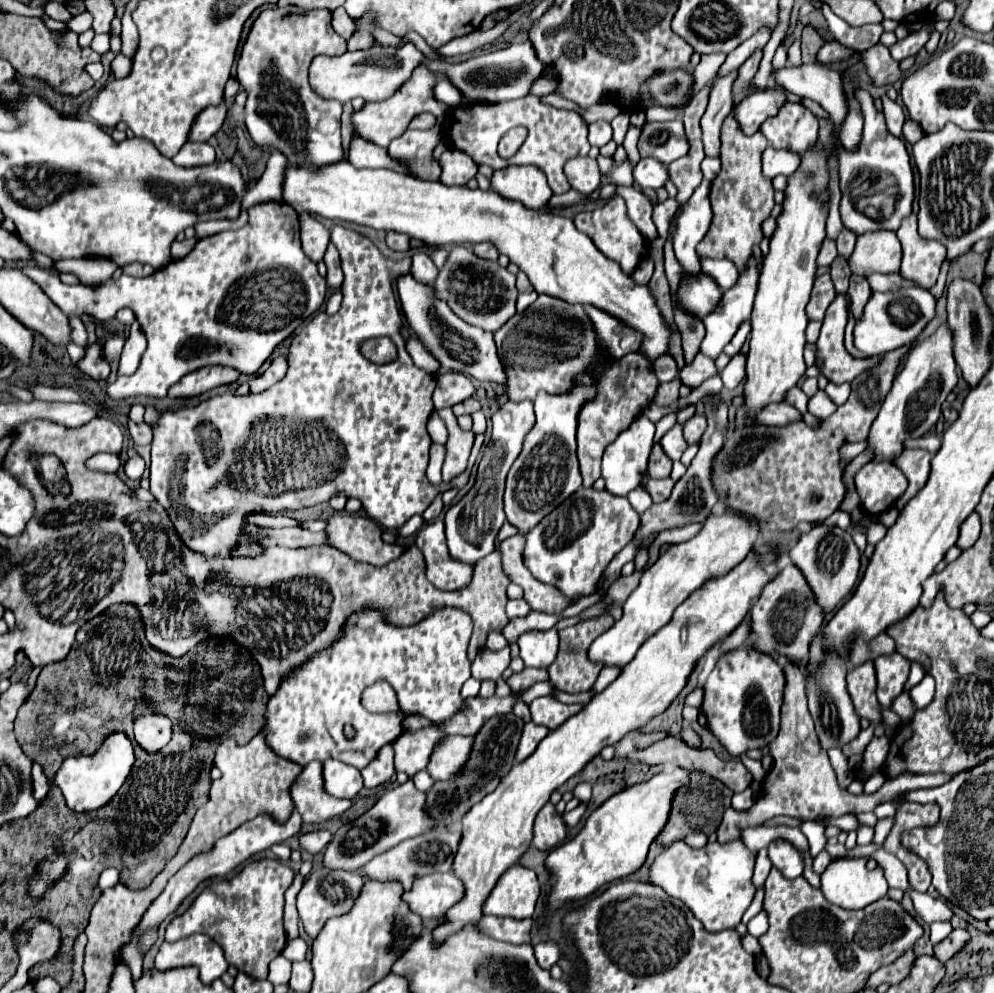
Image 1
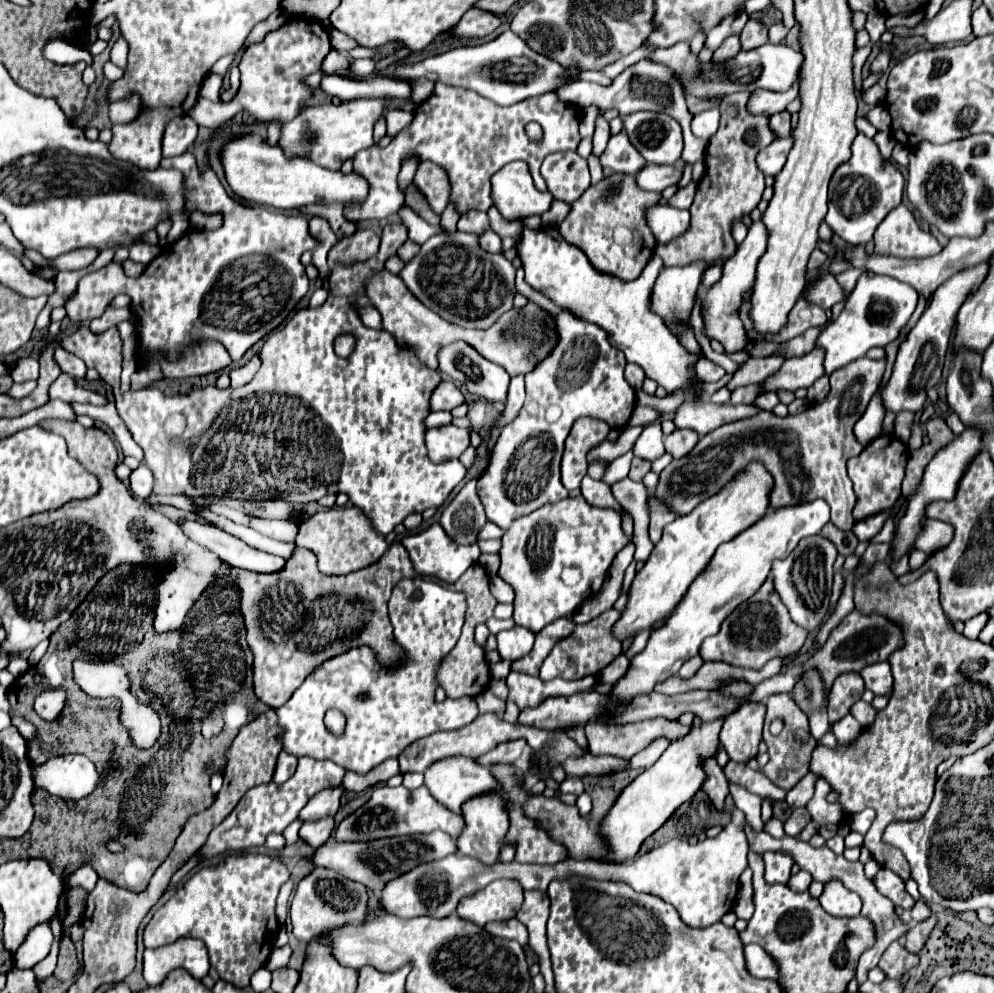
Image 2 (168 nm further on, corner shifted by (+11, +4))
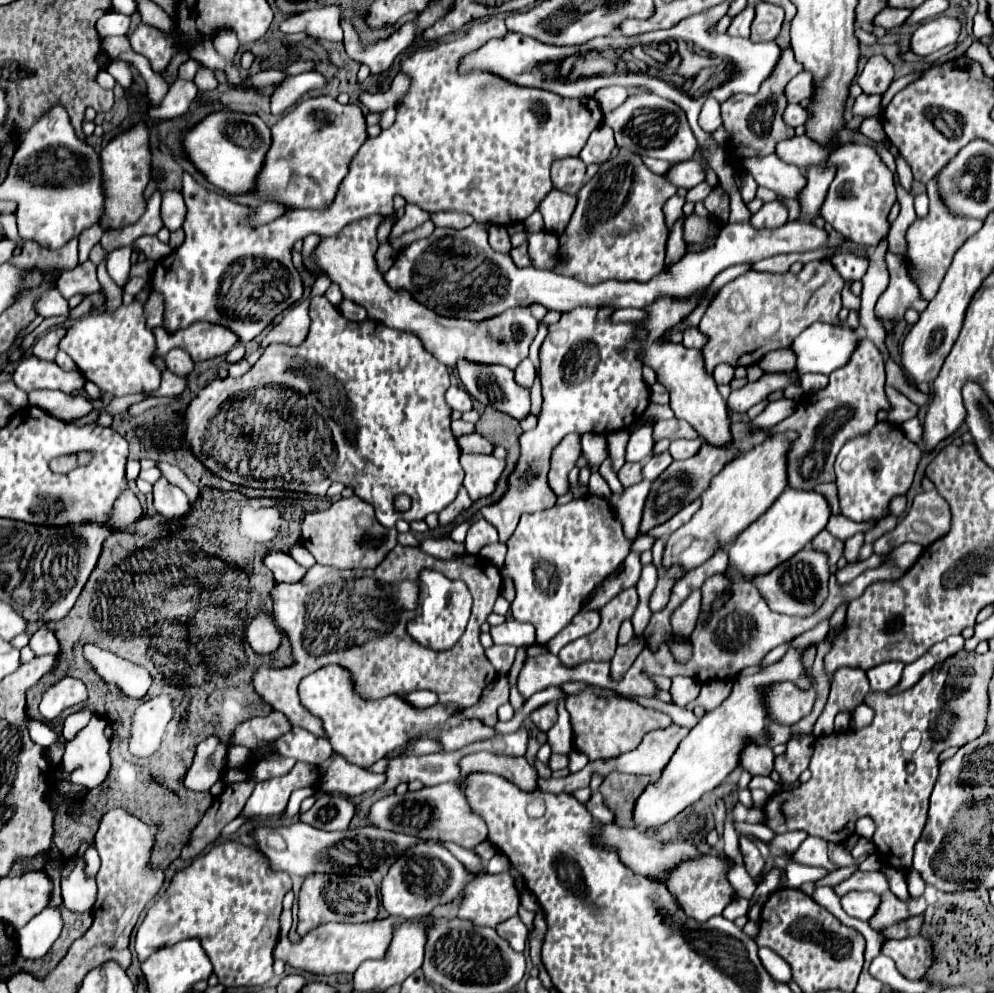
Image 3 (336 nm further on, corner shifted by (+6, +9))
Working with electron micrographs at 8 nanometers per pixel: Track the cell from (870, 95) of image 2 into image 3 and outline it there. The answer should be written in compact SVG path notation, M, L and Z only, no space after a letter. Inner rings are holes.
M859 95L853 103L853 117L877 117L881 113L881 95Z

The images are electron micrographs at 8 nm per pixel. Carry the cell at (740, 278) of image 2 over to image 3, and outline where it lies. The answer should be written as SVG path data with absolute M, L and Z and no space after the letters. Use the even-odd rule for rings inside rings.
M781 199L765 203L755 215L751 215L755 227L781 227L787 221L787 207Z

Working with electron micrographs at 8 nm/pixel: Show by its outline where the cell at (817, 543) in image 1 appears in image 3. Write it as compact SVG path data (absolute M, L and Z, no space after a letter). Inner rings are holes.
M805 547L793 559L777 565L777 569L769 571L765 577L753 577L751 583L757 585L757 591L761 593L761 597L765 597L765 603L769 605L771 611L805 617L813 615L827 599L827 579L829 579L827 555L811 547Z

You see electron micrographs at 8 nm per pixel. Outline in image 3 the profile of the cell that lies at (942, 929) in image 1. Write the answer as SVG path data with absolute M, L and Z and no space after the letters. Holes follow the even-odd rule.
M909 869L909 871L907 871L905 881L907 881L907 889L909 889L909 895L911 895L911 897L923 895L923 891L925 891L925 881L921 879L921 875L919 875L915 869Z

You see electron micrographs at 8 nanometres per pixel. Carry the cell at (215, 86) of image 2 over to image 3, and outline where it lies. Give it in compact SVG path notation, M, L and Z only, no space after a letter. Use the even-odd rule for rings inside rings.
M230 30L219 32L213 39L213 45L216 51L228 62L232 64L235 62L239 41L234 32Z

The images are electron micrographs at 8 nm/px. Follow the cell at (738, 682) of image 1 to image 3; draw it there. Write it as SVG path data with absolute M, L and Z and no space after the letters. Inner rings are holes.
M749 745L743 753L741 753L741 767L745 767L751 775L771 775L773 771L773 751L767 745L755 747Z

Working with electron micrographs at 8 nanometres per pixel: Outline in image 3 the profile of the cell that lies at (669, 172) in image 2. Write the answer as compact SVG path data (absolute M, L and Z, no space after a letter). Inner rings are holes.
M695 159L693 161L683 161L683 163L677 163L669 169L667 179L677 187L691 189L691 187L705 181L705 171L703 171L701 163L697 163Z

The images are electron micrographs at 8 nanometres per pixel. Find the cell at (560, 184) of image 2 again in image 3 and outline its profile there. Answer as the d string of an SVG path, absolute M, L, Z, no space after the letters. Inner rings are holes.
M579 157L559 159L551 167L553 187L571 195L577 195L585 179L585 163Z

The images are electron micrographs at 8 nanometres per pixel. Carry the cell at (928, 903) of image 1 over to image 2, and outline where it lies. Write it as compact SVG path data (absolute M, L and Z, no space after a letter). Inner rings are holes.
M882 868L882 870L876 874L874 882L876 882L876 888L878 888L884 896L888 896L896 906L902 906L904 910L912 910L912 906L916 904L916 900L906 892L904 880L902 880L900 876L896 876L892 870Z

